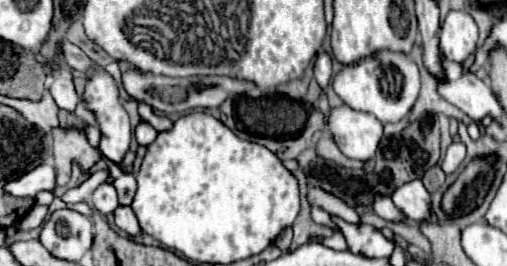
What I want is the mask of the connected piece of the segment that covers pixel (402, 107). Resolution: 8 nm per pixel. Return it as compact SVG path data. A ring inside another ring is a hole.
M382 49L382 53L374 53L374 57L362 57L362 61L354 61L354 65L344 65L338 71L338 75L334 77L332 85L334 85L334 91L338 93L338 97L348 107L352 107L356 111L372 113L382 123L396 123L396 121L404 119L410 113L412 105L416 103L416 97L420 91L420 75L418 75L416 63L406 53L390 53L388 49Z

